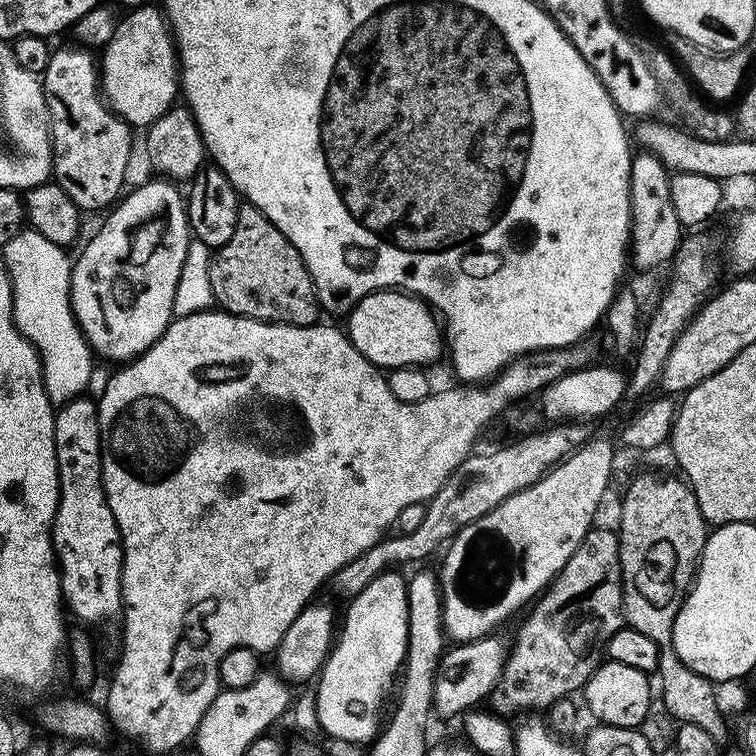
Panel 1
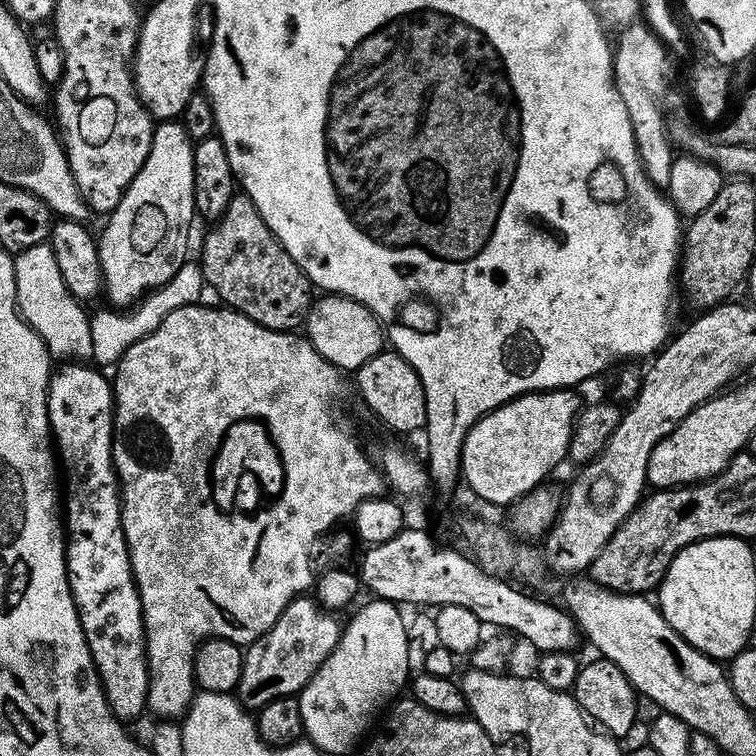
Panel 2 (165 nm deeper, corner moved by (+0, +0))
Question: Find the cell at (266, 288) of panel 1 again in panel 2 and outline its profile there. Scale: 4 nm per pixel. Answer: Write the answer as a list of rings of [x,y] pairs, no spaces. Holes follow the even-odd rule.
[[[237,194],[226,206],[220,219],[204,236],[198,263],[205,285],[221,296],[227,307],[250,317],[275,332],[296,332],[307,321],[314,303],[314,285],[308,276],[286,254],[282,242],[266,226],[262,214],[249,196]]]

